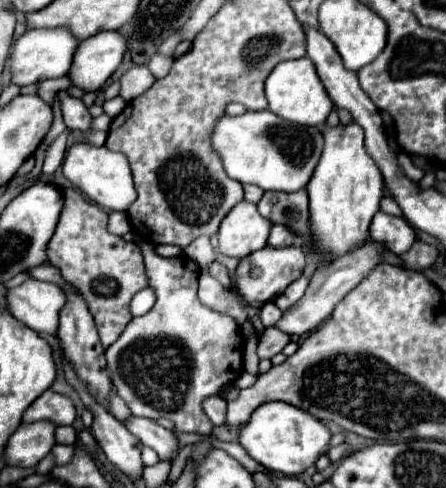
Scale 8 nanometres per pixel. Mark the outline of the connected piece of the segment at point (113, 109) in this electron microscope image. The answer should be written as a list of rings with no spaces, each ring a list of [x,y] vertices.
[[[116,96],[116,98],[104,102],[104,112],[106,112],[110,118],[116,118],[116,116],[124,110],[124,106],[126,106],[126,102],[124,102],[120,96]]]

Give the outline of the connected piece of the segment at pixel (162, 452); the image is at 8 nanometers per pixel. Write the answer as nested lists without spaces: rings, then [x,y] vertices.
[[[130,416],[124,426],[140,438],[140,442],[144,446],[150,446],[152,450],[158,452],[160,460],[170,460],[170,456],[174,452],[178,452],[178,440],[174,436],[174,432],[162,428],[156,420],[148,420],[148,418],[138,418],[138,416]]]

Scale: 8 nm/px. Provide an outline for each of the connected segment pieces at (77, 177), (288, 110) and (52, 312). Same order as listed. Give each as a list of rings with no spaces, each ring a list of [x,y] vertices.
[[[76,142],[68,148],[62,162],[62,174],[90,200],[108,208],[108,210],[128,210],[130,202],[136,198],[136,188],[132,182],[130,166],[122,154],[106,150],[106,146],[92,146],[88,142]]]
[[[308,58],[302,60],[286,60],[278,64],[268,80],[266,80],[266,98],[268,98],[268,108],[274,114],[280,114],[282,118],[290,122],[298,122],[304,126],[320,126],[326,122],[328,114],[334,110],[334,102],[322,88],[322,82],[318,78],[318,72],[314,64]]]
[[[28,278],[20,286],[8,288],[4,292],[4,300],[14,318],[28,328],[36,332],[56,334],[58,312],[66,302],[60,286]]]

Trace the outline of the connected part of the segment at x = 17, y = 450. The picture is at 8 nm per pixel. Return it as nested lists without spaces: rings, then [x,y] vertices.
[[[32,422],[22,424],[8,440],[6,462],[8,466],[30,468],[36,466],[56,444],[54,422]]]

